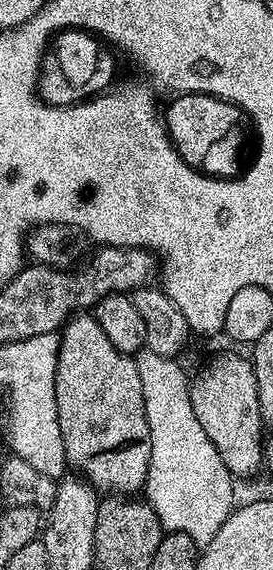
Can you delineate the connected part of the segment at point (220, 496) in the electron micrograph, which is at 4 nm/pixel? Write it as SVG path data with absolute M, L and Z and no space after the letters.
M143 349L138 352L136 362L140 373L140 389L144 393L146 420L150 430L150 468L146 474L145 502L149 503L150 508L156 513L163 532L186 533L188 537L192 537L192 541L199 549L204 549L212 541L212 537L220 533L220 525L224 525L224 521L236 506L235 480L224 467L223 461L220 461L220 454L204 433L203 426L196 421L190 396L191 380L182 372L182 367L178 364L179 360Z

